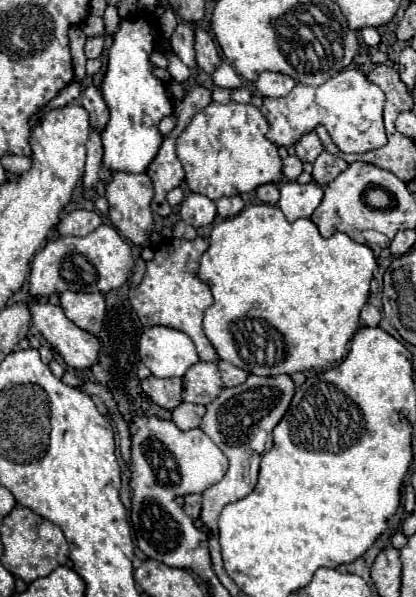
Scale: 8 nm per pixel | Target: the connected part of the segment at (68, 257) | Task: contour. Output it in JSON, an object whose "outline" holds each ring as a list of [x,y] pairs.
{"outline":[[[102,224],[88,236],[58,236],[38,250],[30,270],[30,294],[32,300],[36,300],[36,296],[62,294],[64,290],[106,294],[120,288],[128,280],[132,268],[134,258],[130,246],[112,226]]]}

